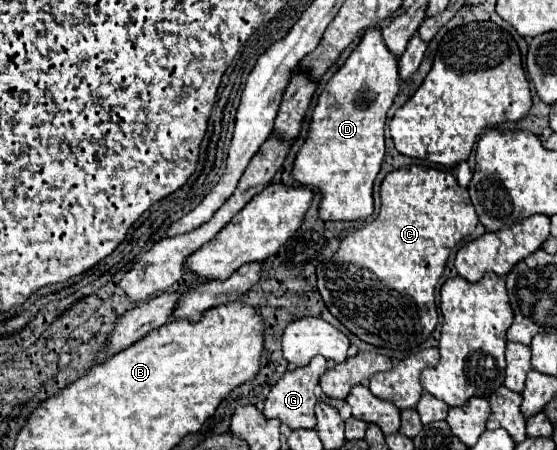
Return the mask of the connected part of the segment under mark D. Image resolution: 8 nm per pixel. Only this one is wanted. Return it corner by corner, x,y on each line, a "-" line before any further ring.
370,29
348,61
334,73
312,113
308,139
300,147
292,177
322,191
320,217
358,221
374,211
372,187
384,161
384,121
400,87
398,57
388,51
382,31

